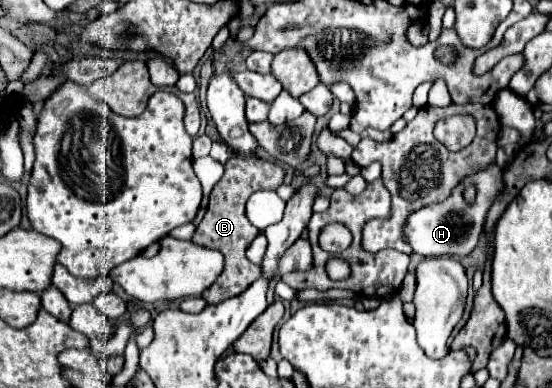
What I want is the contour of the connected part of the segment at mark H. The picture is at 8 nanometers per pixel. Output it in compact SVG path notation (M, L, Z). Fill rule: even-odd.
M493 163L485 171L477 171L469 177L465 177L459 183L459 187L453 189L453 193L447 201L427 205L427 207L411 213L407 227L405 227L405 235L407 235L407 241L411 243L413 251L419 255L425 255L425 257L429 257L429 255L455 255L455 257L469 255L479 241L479 233L485 223L485 213L501 189L503 189L501 187L501 167L497 167ZM471 183L477 187L477 199L473 205L467 205L463 201L461 193Z

